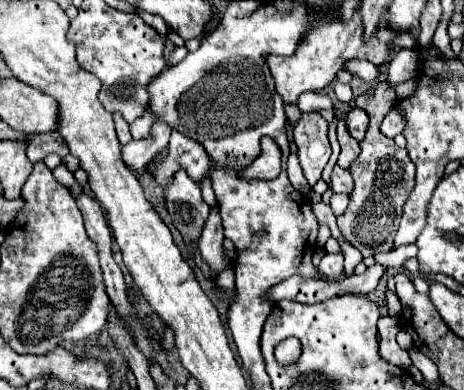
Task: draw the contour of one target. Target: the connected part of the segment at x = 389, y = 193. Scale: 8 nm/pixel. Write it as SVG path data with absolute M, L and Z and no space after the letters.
M377 83L373 97L361 95L355 99L355 103L369 115L371 123L369 123L365 139L359 143L361 153L349 167L355 187L351 191L351 201L347 211L341 217L337 217L337 225L341 233L345 235L345 239L355 249L359 249L363 257L371 257L373 253L393 249L391 247L393 241L389 235L393 235L399 229L403 205L415 185L415 165L411 163L407 149L397 147L393 139L387 139L379 131L379 125L383 117L387 115L387 109L391 109L397 103L395 91L391 91L387 83Z

